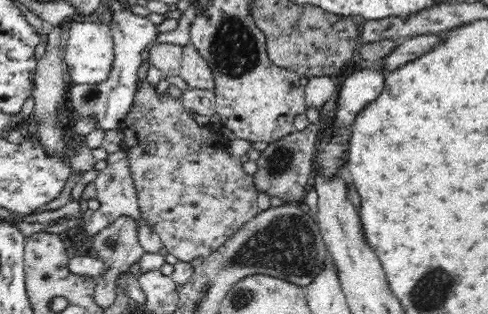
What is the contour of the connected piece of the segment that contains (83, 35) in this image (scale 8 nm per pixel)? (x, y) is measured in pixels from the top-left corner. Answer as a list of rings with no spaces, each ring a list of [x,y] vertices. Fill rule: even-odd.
[[[81,19],[78,22],[70,22],[69,37],[65,44],[63,59],[67,64],[67,75],[75,84],[99,83],[104,80],[111,71],[114,62],[114,39],[109,25],[87,22]]]

